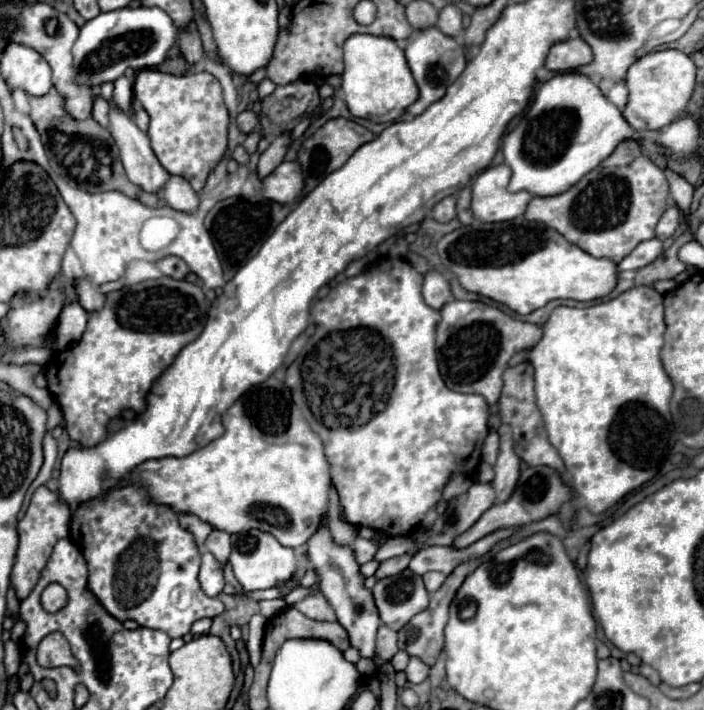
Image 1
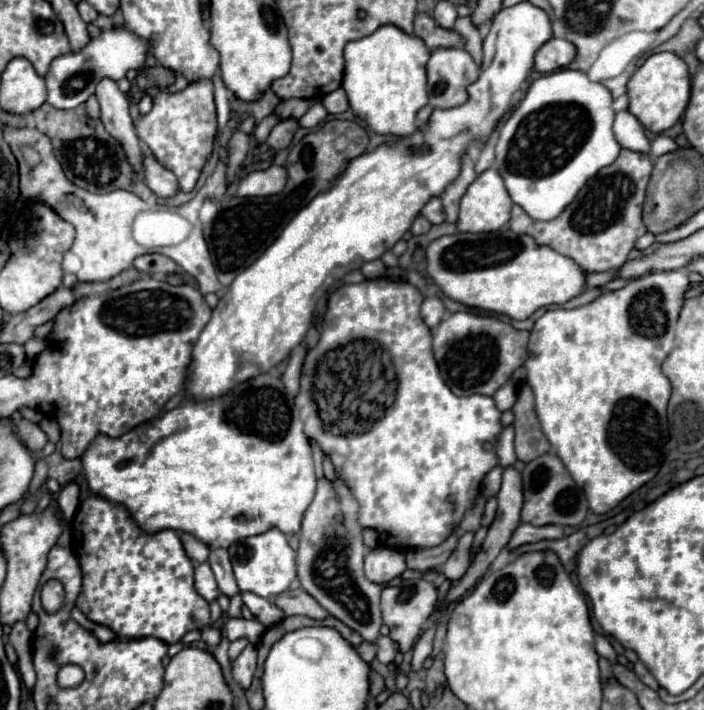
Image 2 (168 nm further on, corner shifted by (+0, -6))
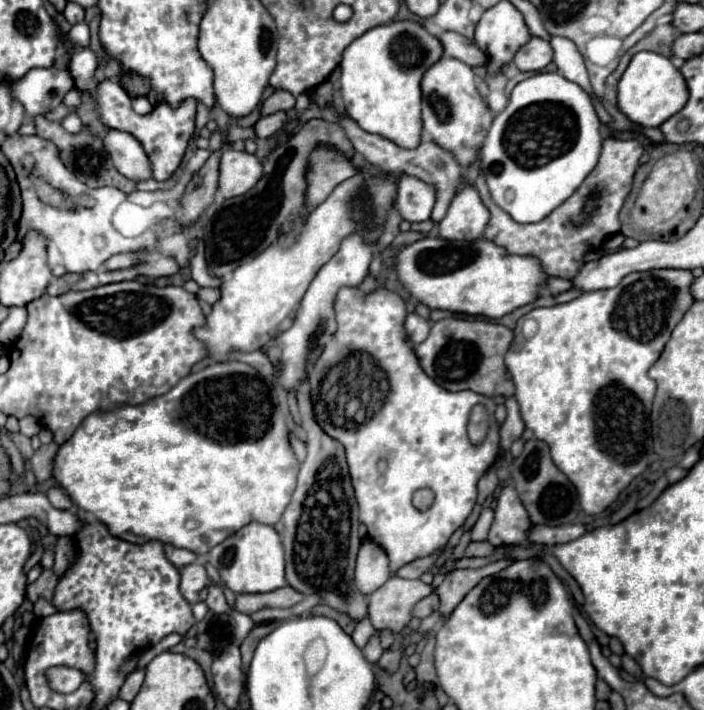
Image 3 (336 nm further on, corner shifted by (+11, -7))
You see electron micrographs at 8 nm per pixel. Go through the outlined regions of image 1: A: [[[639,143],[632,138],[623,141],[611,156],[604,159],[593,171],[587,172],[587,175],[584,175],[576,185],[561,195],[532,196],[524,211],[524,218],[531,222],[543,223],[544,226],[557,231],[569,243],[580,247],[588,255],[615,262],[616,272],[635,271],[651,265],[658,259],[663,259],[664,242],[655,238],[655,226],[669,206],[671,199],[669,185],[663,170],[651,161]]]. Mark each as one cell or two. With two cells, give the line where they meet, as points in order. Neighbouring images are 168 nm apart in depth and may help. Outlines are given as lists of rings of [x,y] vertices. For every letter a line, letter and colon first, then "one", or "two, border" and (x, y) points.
A: two, border (654, 238), (641, 240), (616, 263)

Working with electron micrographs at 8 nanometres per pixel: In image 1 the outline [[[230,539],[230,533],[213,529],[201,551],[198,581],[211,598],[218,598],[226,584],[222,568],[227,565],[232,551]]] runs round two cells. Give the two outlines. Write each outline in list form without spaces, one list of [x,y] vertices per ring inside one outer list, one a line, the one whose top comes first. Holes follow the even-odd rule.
[[[213,529],[206,539],[203,550],[209,551],[215,556],[221,568],[227,565],[232,551],[231,534],[226,531],[218,531]]]
[[[201,551],[198,581],[201,584],[201,589],[207,596],[218,598],[226,584],[223,576],[223,569],[217,559],[215,559],[215,556],[209,553],[209,551]]]

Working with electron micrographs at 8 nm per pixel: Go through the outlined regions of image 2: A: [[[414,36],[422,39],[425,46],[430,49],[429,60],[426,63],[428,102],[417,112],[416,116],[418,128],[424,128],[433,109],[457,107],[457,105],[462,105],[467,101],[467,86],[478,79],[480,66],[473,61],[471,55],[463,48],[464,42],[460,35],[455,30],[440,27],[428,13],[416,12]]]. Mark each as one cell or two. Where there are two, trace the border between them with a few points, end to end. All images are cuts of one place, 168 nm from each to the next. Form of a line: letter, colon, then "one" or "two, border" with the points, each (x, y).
A: two, border (462, 48), (439, 46), (430, 51)

